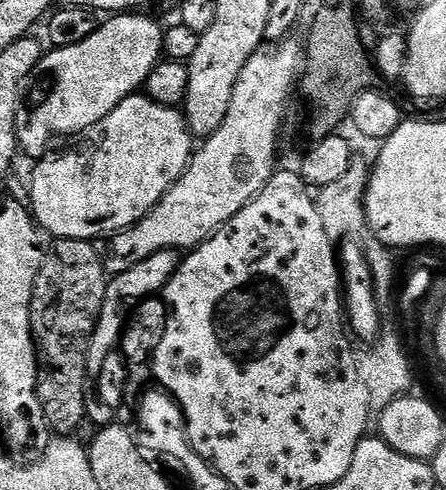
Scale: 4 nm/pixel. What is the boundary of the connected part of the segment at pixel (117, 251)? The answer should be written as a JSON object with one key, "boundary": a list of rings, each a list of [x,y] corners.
{"boundary":[[[289,37],[279,41],[269,42],[267,45],[261,46],[260,50],[254,53],[254,57],[250,57],[250,61],[246,61],[246,69],[242,69],[242,73],[238,73],[238,85],[234,85],[234,97],[230,97],[230,109],[226,109],[226,121],[222,121],[222,125],[218,125],[218,129],[213,135],[207,136],[203,140],[204,143],[195,148],[192,152],[192,162],[184,171],[184,176],[166,192],[162,198],[154,205],[154,209],[150,213],[146,213],[138,220],[135,225],[128,227],[124,231],[118,231],[115,235],[107,236],[105,247],[102,247],[102,258],[104,260],[104,270],[109,276],[115,277],[126,273],[126,269],[134,269],[134,265],[142,265],[142,261],[146,261],[150,257],[154,257],[154,253],[159,251],[175,251],[183,252],[185,249],[195,249],[200,244],[205,243],[209,237],[216,234],[220,228],[230,222],[233,217],[238,214],[250,201],[255,197],[262,188],[268,184],[270,177],[277,170],[276,164],[276,146],[280,143],[280,126],[284,123],[284,110],[288,107],[288,94],[294,91],[294,84],[298,79],[298,63],[296,67],[296,58],[301,58],[302,47],[295,43],[295,38]]]}

